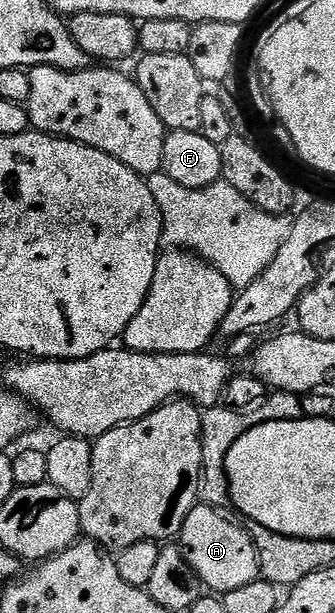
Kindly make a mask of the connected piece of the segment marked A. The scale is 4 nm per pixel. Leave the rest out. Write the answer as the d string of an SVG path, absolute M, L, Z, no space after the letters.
M195 505L184 521L180 536L182 556L198 574L203 588L214 593L240 589L241 586L248 585L260 575L258 554L252 537L248 537L246 528L241 522L233 523L232 520L225 519L226 517L215 507Z

